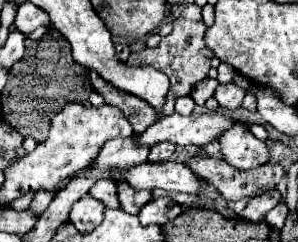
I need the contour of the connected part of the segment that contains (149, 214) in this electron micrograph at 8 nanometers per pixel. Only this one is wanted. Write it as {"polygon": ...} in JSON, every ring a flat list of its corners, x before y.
{"polygon":[[153,198,151,202,147,202,141,212,139,212,139,220,143,226,149,226,149,224,159,224,163,226,165,222,173,220,175,216,179,216,183,212,183,208,173,202,171,198]]}

